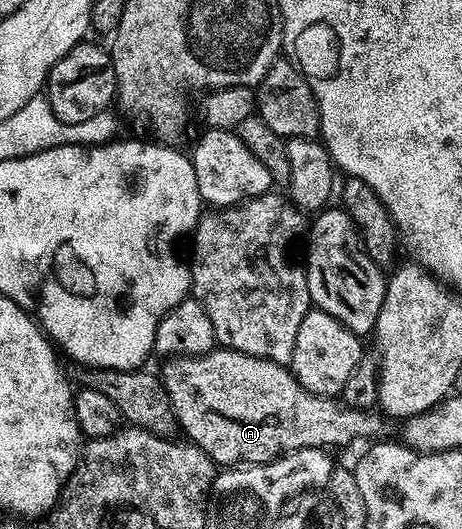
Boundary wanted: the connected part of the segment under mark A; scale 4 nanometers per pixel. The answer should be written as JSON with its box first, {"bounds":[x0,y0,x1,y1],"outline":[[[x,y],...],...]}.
{"bounds":[161,348,388,468],"outline":[[[216,348],[208,354],[171,356],[161,369],[163,390],[175,413],[178,429],[200,446],[212,462],[223,468],[235,468],[240,464],[262,464],[282,458],[284,454],[301,448],[332,448],[347,446],[358,438],[383,440],[388,437],[382,413],[375,410],[359,410],[331,396],[309,392],[287,366],[279,366],[264,358],[254,358],[236,350]]]}

